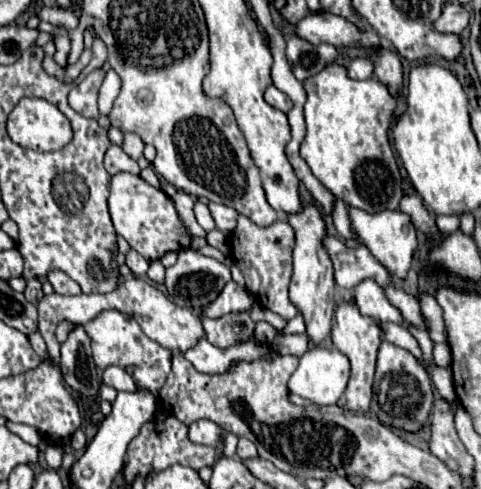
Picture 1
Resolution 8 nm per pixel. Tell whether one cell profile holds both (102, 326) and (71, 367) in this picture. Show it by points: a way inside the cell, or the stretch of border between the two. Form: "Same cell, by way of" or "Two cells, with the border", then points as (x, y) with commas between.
Two cells, with the border (83, 325), (86, 334), (88, 334), (89, 343), (92, 349), (92, 356), (99, 371)

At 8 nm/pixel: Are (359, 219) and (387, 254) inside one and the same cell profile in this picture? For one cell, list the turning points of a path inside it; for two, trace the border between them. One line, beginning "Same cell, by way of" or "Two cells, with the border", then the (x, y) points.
Same cell, by way of (371, 239)

